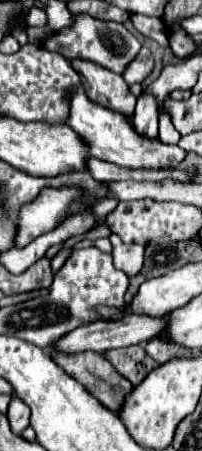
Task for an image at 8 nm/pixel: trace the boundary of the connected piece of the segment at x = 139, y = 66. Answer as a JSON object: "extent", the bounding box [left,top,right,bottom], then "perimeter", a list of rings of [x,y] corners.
{"extent":[122,47,154,85],"perimeter":[[[142,47],[140,53],[136,55],[136,59],[130,61],[130,65],[126,67],[126,71],[122,73],[122,77],[124,77],[124,81],[126,81],[128,85],[132,85],[132,83],[142,83],[144,77],[152,71],[152,67],[154,67],[152,55],[150,55],[150,51],[148,51],[146,47]]]}

